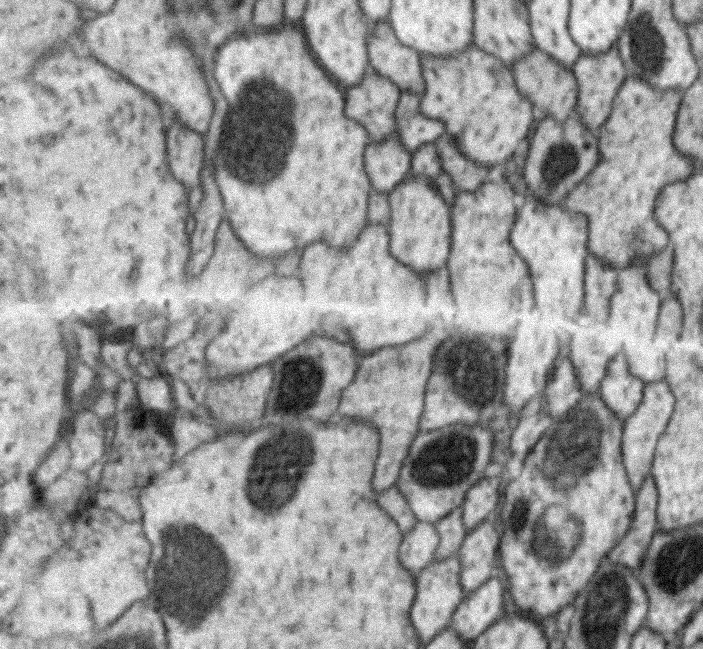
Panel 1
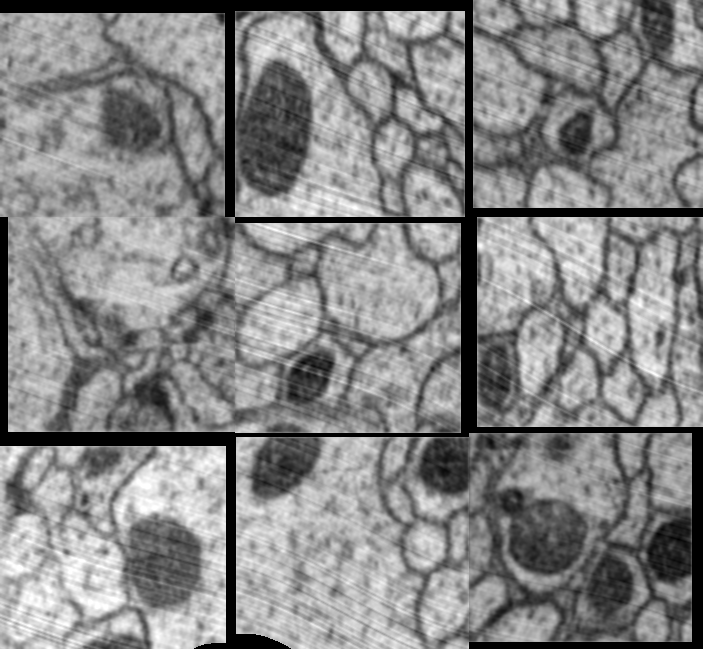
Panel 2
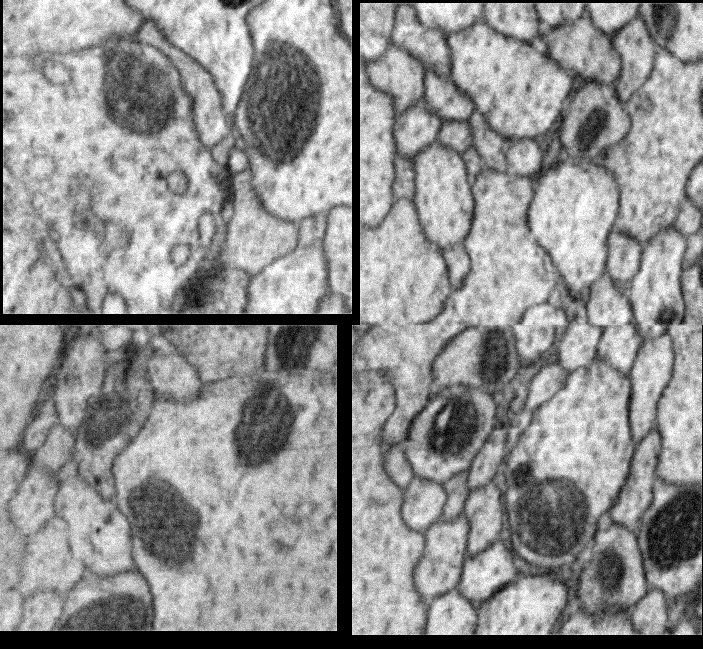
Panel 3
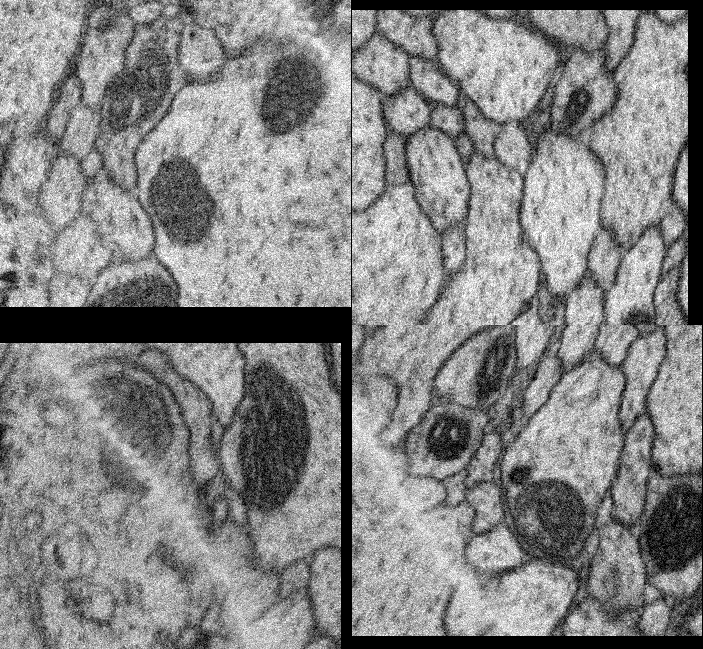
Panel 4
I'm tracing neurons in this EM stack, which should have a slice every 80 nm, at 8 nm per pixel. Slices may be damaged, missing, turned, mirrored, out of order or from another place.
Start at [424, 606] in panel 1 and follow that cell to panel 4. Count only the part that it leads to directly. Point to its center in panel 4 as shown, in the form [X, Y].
[452, 522]

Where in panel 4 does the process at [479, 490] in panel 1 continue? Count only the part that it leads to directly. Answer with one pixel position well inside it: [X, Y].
[485, 462]

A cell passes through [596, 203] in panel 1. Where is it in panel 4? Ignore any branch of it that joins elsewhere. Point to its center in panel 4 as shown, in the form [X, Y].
[657, 108]

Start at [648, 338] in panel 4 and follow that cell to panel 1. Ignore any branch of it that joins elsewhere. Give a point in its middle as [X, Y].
[643, 430]

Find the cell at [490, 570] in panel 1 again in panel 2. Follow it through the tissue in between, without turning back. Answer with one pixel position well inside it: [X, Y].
[476, 540]

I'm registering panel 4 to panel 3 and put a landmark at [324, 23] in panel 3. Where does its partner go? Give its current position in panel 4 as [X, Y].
[310, 367]

